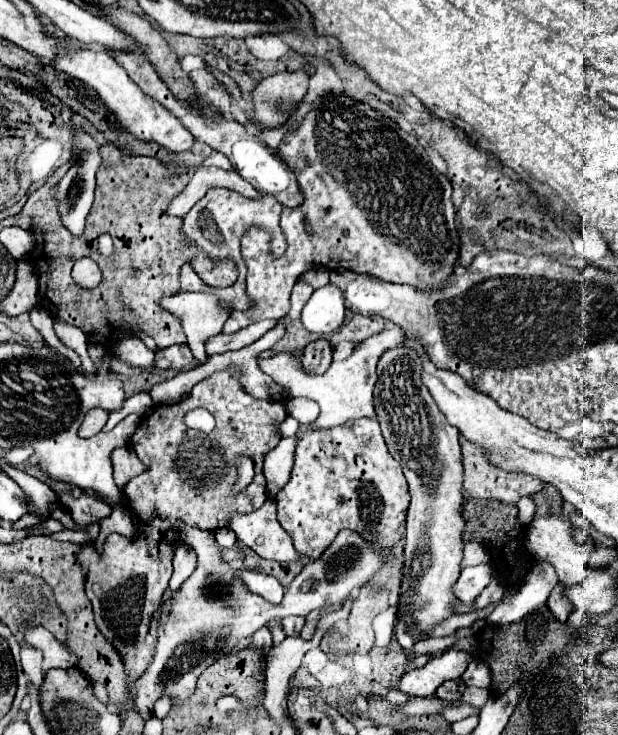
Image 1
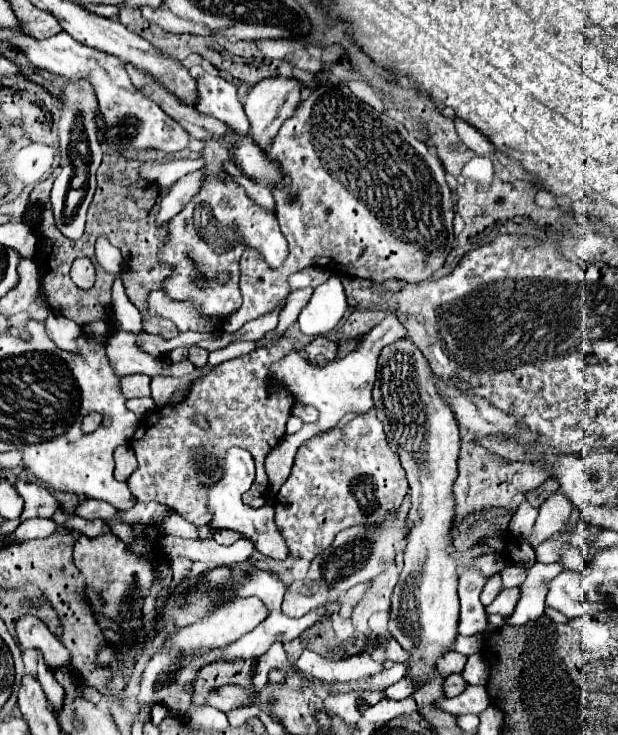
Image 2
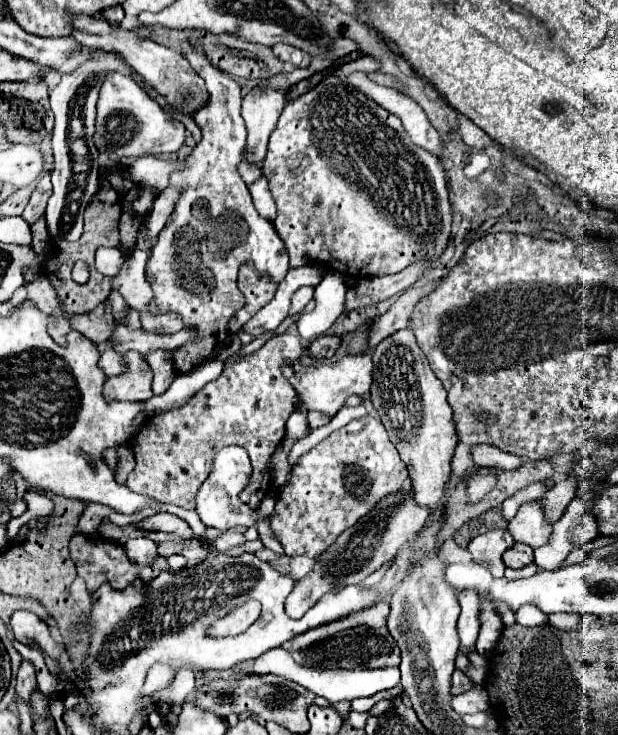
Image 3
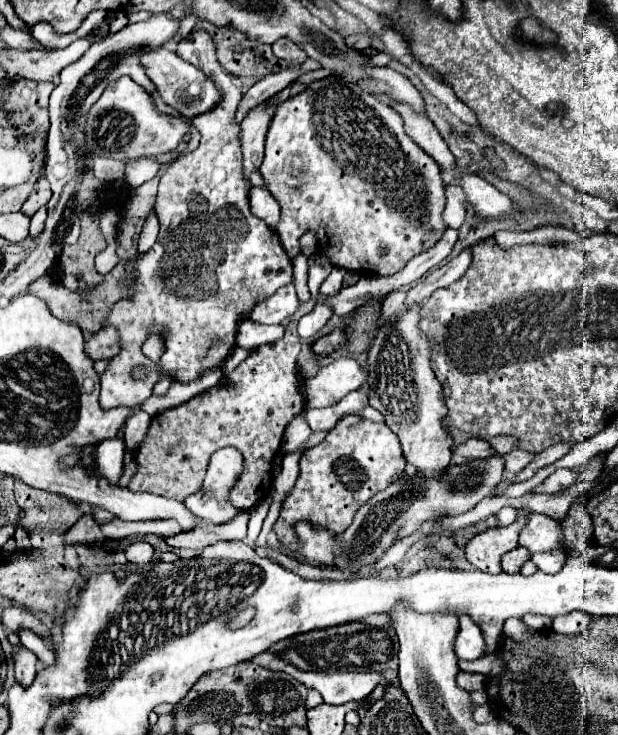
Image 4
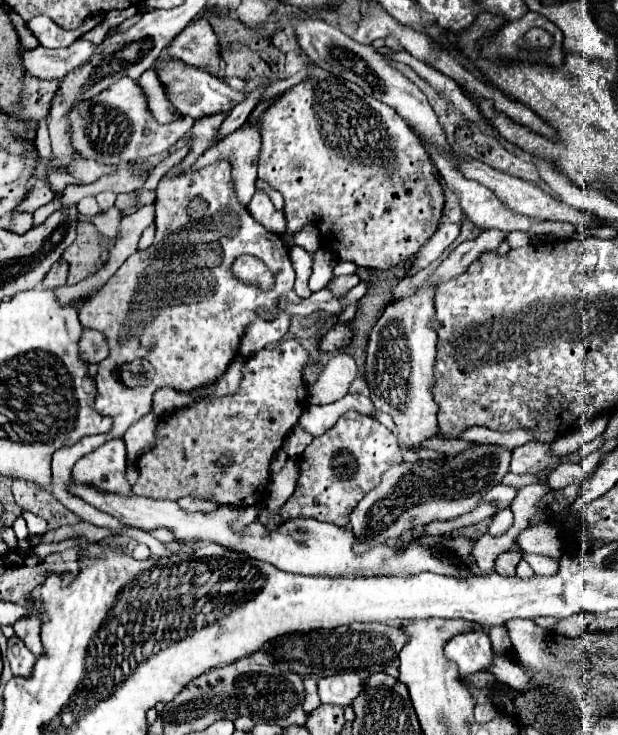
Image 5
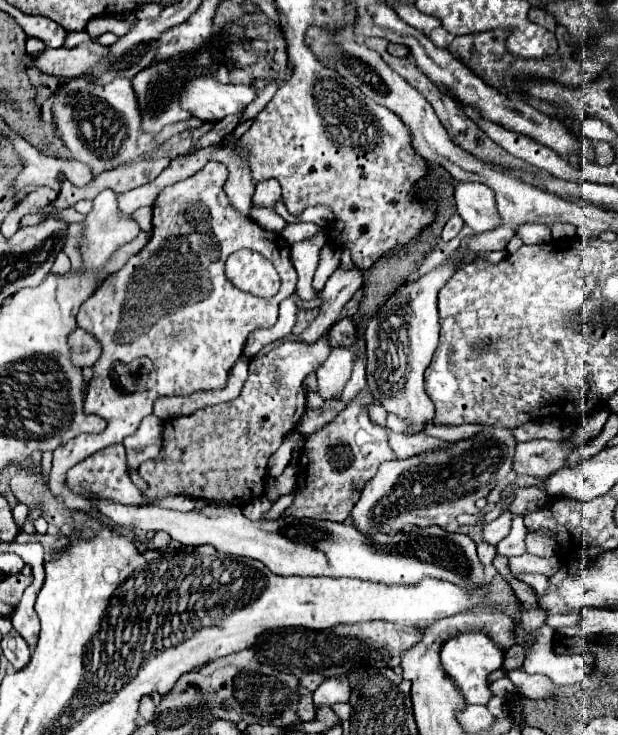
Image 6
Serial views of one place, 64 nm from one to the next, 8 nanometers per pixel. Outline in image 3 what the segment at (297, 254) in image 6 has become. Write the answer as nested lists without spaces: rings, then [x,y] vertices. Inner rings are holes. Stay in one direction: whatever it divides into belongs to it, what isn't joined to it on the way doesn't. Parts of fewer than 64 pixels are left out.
[[[302,286],[302,288],[298,288],[298,290],[296,290],[296,294],[292,296],[292,310],[290,310],[290,314],[300,312],[300,310],[310,302],[310,298],[313,298],[313,294],[313,287]]]

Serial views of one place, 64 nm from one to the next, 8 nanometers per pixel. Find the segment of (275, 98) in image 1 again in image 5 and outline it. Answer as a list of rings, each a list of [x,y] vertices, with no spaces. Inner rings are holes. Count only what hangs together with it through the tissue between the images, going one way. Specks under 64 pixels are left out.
[[[256,124],[252,126],[242,126],[238,128],[234,134],[226,136],[224,140],[220,140],[218,144],[210,146],[198,160],[196,164],[192,166],[192,172],[196,168],[202,168],[206,164],[212,164],[216,160],[228,160],[230,166],[232,166],[232,188],[234,188],[234,194],[238,198],[238,202],[246,208],[248,202],[252,200],[254,192],[258,190],[256,188],[256,156],[258,156],[258,150],[260,150],[260,134],[256,132]]]

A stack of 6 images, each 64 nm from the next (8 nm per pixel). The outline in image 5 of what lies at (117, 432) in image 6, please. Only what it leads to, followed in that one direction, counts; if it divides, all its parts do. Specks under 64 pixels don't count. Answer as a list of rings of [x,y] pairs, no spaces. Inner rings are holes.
[[[224,162],[210,164],[188,176],[160,180],[154,202],[154,244],[148,250],[134,252],[122,268],[80,306],[80,324],[84,328],[100,330],[110,346],[108,358],[98,364],[98,374],[94,378],[94,410],[112,418],[112,428],[106,434],[80,438],[74,446],[54,452],[50,492],[82,520],[104,526],[114,534],[128,536],[134,542],[144,542],[150,549],[149,558],[154,562],[170,558],[172,553],[150,533],[128,528],[68,492],[70,470],[80,458],[108,440],[122,438],[130,424],[150,414],[152,394],[156,390],[174,388],[176,392],[192,392],[196,388],[216,384],[238,356],[238,346],[246,328],[256,318],[264,318],[260,314],[262,310],[270,314],[272,322],[278,314],[276,306],[280,296],[294,288],[296,274],[282,236],[268,232],[248,214],[246,208],[236,204],[230,182],[230,168]],[[240,254],[254,254],[268,264],[268,268],[276,274],[276,288],[272,292],[260,292],[258,288],[234,280],[230,266]],[[134,358],[146,358],[156,368],[156,378],[146,388],[126,388],[116,376],[118,364],[132,362]]]

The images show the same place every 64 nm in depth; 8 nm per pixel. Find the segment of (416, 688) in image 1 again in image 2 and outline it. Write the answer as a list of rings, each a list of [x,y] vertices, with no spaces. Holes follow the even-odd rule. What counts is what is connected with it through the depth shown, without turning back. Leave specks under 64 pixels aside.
[[[448,652],[440,662],[438,662],[438,668],[442,674],[452,674],[452,672],[462,672],[464,670],[464,664],[467,662],[467,656],[458,652]],[[404,678],[404,680],[396,682],[396,684],[392,684],[388,690],[384,690],[384,694],[386,694],[389,699],[402,700],[402,698],[410,696],[410,694],[412,694],[412,690],[414,690],[414,682]]]

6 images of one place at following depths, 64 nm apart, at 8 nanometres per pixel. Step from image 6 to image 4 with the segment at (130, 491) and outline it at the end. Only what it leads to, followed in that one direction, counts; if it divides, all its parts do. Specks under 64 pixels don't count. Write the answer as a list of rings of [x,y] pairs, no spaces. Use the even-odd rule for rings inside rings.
[[[112,438],[104,440],[98,444],[98,450],[94,452],[94,462],[92,470],[106,478],[112,486],[118,486],[118,480],[122,476],[124,468],[124,440],[122,438]],[[234,448],[218,450],[210,460],[202,490],[188,496],[184,500],[184,506],[212,524],[224,524],[234,518],[240,510],[228,502],[228,490],[232,482],[236,482],[240,466],[240,452],[236,452]]]

